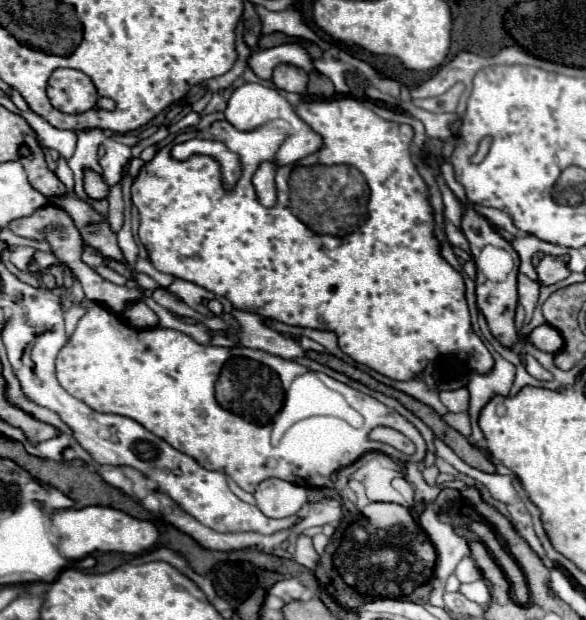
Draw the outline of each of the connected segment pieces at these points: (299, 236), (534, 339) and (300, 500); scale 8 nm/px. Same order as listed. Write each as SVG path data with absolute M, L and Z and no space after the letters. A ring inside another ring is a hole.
M340 98L332 102L302 102L296 112L306 120L306 124L310 124L314 132L322 134L324 138L324 146L304 158L300 164L348 164L364 174L370 188L366 224L342 240L328 234L316 234L292 214L288 202L288 176L278 174L278 202L272 208L264 208L258 202L250 180L258 164L264 160L276 160L276 152L284 140L284 130L262 124L254 130L238 132L230 122L222 120L214 122L206 130L194 130L176 136L140 168L132 182L132 204L138 208L140 221L139 239L148 250L154 268L204 286L206 290L228 298L238 310L280 320L290 326L334 330L344 354L392 380L410 380L422 374L426 362L438 362L438 366L452 376L490 372L494 360L484 342L472 334L470 312L464 298L464 280L454 268L450 268L450 264L446 264L446 260L442 260L438 240L432 234L434 218L428 204L428 188L414 168L408 152L414 136L412 128L406 124L386 122L352 98ZM200 136L206 140L218 140L226 144L230 152L238 154L242 176L232 192L226 190L220 164L212 156L190 156L182 162L170 156L174 144Z
M548 324L538 326L538 328L527 337L527 342L534 344L536 348L540 348L540 350L544 350L544 352L550 352L550 354L556 354L556 352L562 348L562 338L560 338L560 334L558 334L554 328L550 328Z
M268 478L260 482L254 496L256 496L256 506L268 518L294 516L308 502L306 488L278 478Z

